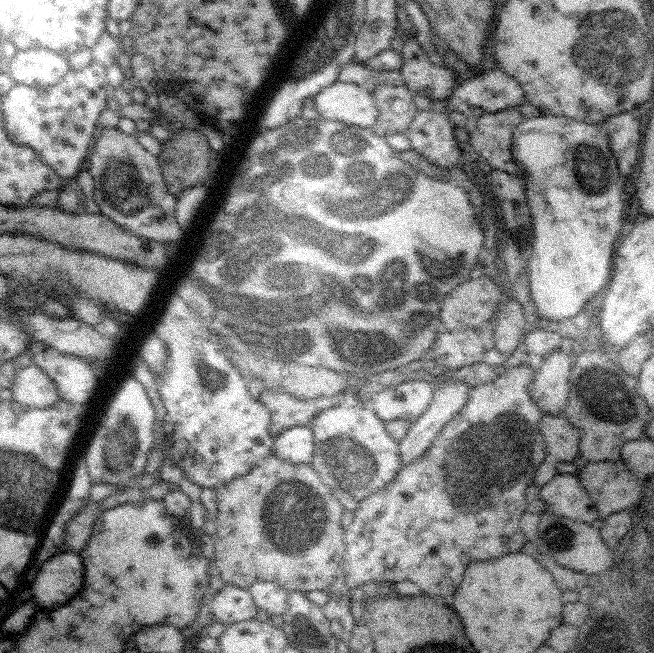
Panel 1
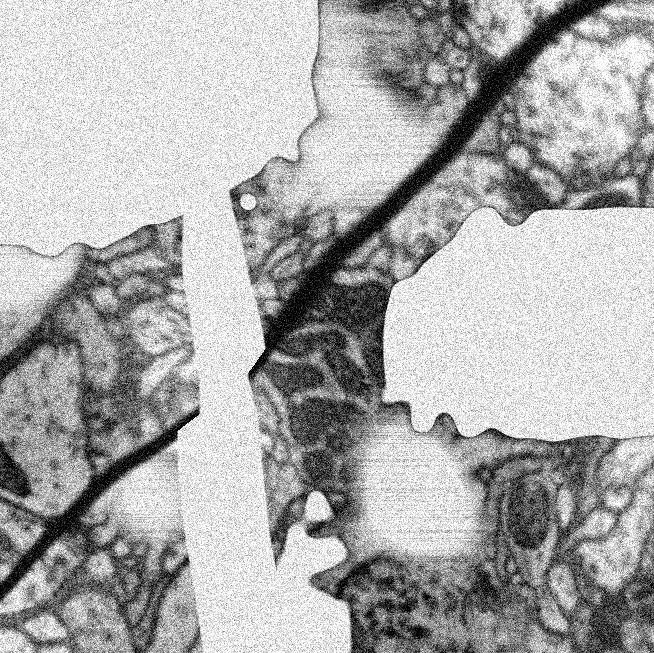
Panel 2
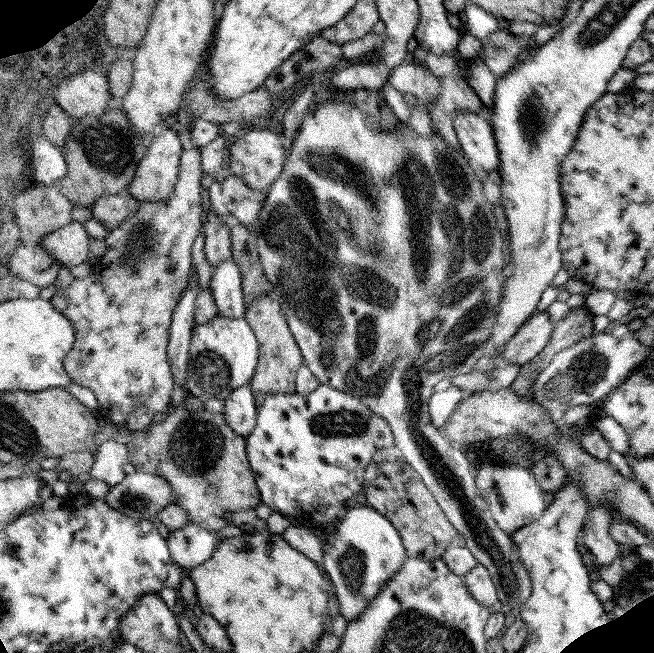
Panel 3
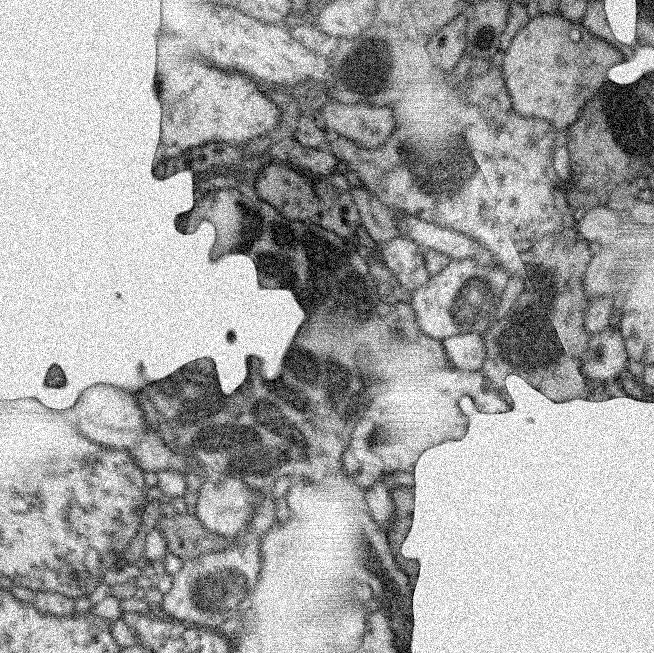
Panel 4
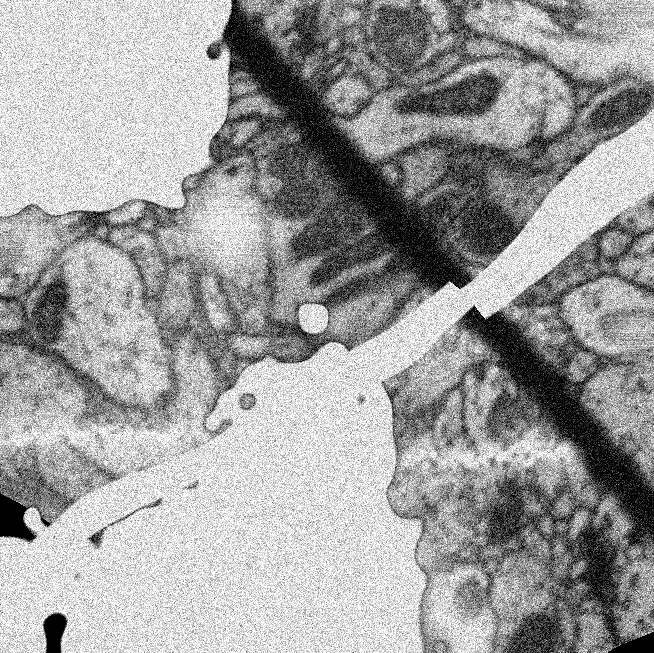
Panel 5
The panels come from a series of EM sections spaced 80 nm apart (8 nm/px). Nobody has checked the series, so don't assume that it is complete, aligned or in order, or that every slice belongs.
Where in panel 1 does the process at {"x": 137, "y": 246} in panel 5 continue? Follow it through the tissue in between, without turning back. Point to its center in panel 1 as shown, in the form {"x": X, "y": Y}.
{"x": 491, "y": 137}

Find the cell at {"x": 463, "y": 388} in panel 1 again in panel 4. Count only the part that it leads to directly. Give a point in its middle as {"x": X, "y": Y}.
{"x": 455, "y": 246}

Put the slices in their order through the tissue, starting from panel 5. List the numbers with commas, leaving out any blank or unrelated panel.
5, 2, 3, 4, 1

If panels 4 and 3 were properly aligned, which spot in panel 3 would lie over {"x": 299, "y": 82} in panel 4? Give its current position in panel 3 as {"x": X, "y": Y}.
{"x": 161, "y": 97}

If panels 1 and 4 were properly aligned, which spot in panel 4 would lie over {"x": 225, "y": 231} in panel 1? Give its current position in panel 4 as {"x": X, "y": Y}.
{"x": 261, "y": 413}

